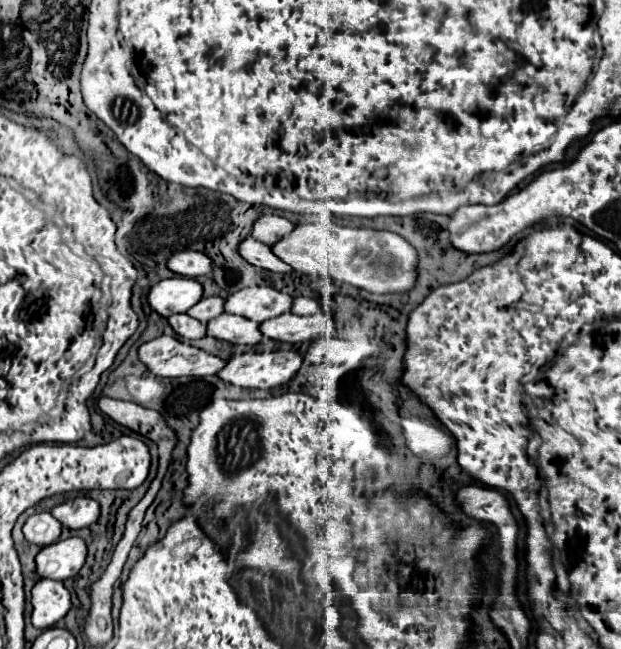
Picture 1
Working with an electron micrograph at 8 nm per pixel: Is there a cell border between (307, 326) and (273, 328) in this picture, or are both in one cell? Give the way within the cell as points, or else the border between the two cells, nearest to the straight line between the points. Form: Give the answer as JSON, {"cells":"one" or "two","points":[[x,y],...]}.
{"cells":"one","points":[[290,327]]}

